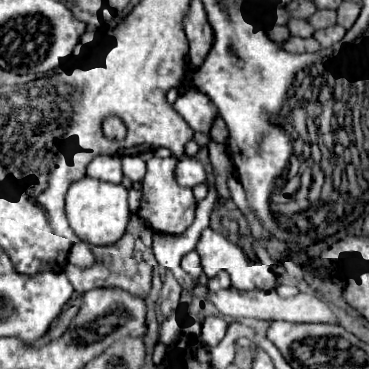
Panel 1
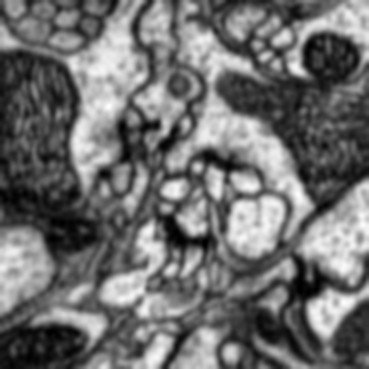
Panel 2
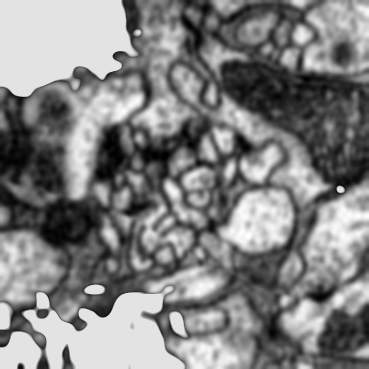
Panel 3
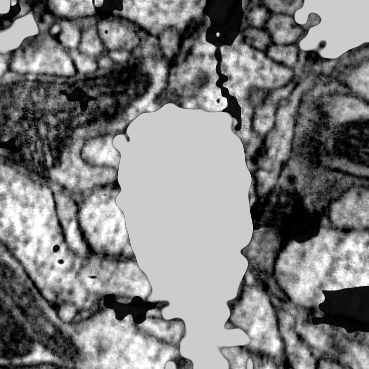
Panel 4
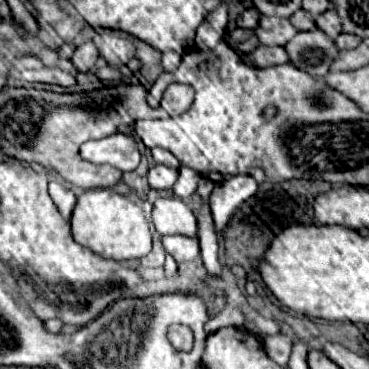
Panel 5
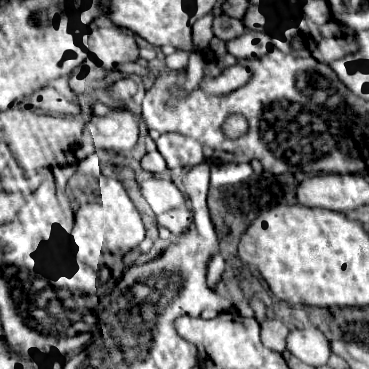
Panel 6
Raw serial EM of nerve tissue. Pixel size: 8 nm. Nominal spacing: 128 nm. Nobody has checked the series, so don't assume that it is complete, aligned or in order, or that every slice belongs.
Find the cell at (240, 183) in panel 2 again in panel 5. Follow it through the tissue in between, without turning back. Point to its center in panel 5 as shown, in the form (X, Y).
(120, 150)

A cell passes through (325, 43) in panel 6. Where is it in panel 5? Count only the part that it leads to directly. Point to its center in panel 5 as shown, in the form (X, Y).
(349, 61)

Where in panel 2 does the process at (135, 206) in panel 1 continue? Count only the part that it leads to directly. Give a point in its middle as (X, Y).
(213, 178)

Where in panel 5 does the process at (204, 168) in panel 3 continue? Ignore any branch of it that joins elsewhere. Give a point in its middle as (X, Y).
(162, 177)

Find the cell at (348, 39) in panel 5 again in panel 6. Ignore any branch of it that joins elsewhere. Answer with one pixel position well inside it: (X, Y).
(331, 30)

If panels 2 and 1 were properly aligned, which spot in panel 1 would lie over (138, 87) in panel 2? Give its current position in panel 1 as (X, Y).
(220, 97)

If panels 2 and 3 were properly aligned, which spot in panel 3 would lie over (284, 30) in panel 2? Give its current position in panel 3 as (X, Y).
(295, 21)

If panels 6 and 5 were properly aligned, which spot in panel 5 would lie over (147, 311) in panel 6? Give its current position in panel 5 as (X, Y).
(150, 326)

